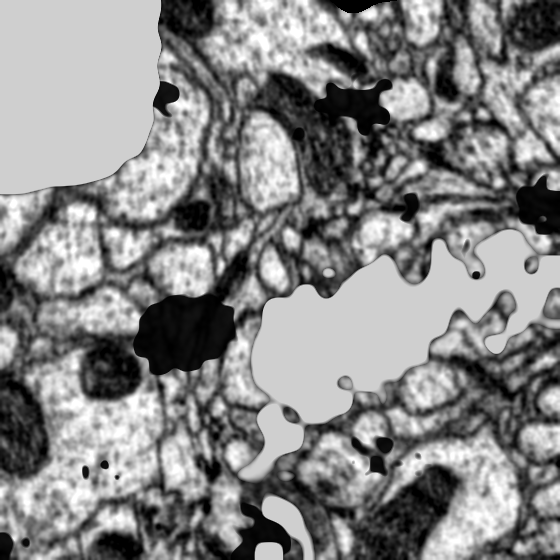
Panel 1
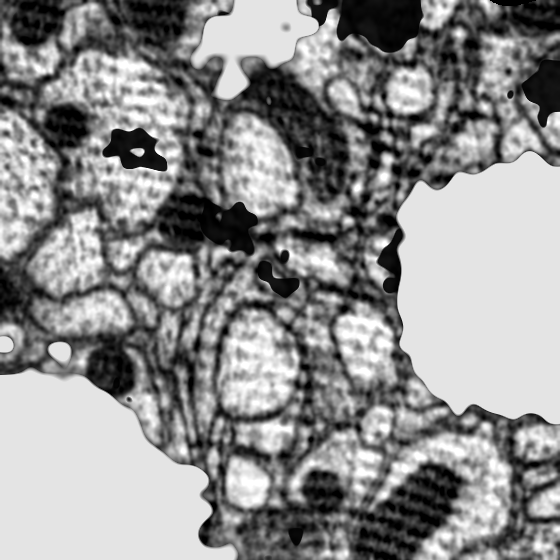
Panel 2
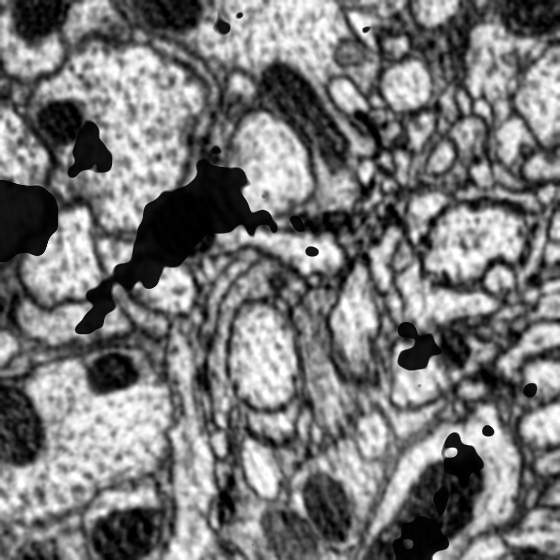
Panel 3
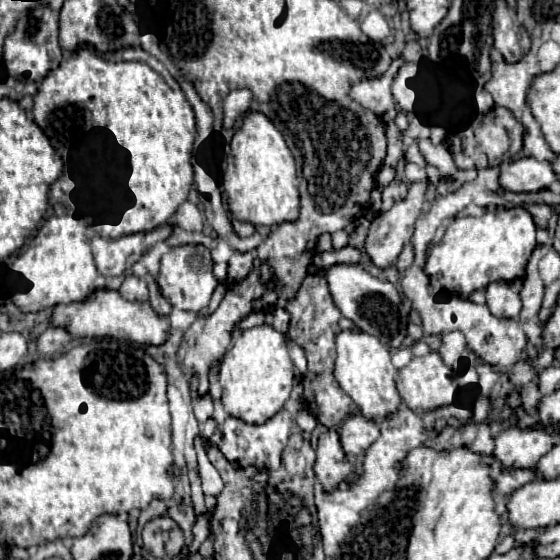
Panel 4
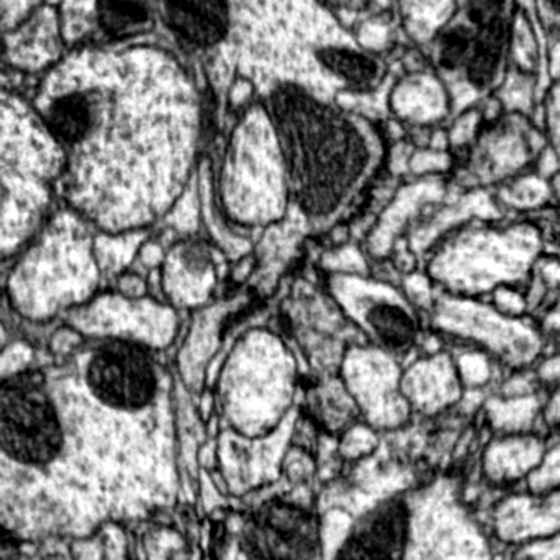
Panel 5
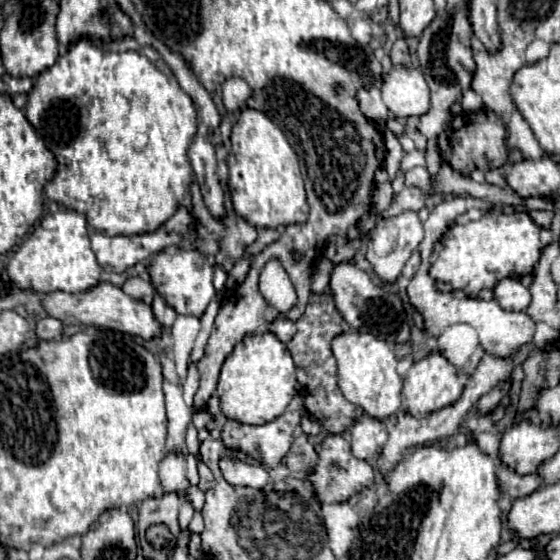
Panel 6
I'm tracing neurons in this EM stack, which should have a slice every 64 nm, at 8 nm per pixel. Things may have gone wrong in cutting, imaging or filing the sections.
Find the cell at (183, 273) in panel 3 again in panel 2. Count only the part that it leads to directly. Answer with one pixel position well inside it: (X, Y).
(172, 279)

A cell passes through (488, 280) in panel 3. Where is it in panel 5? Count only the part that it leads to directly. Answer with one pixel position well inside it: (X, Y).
(510, 303)

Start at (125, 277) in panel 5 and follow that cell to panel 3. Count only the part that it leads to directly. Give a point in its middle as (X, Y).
(156, 324)

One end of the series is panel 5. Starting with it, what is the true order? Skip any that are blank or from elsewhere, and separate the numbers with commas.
5, 4, 6, 1, 2, 3

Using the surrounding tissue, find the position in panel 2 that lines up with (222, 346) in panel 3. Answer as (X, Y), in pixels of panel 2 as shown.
(209, 350)

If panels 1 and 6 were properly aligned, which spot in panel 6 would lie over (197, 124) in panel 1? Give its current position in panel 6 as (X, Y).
(182, 129)

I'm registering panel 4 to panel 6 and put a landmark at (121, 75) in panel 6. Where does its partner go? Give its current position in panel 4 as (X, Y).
(125, 82)

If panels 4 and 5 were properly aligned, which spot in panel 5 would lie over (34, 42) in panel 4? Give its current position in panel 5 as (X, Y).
(35, 33)

